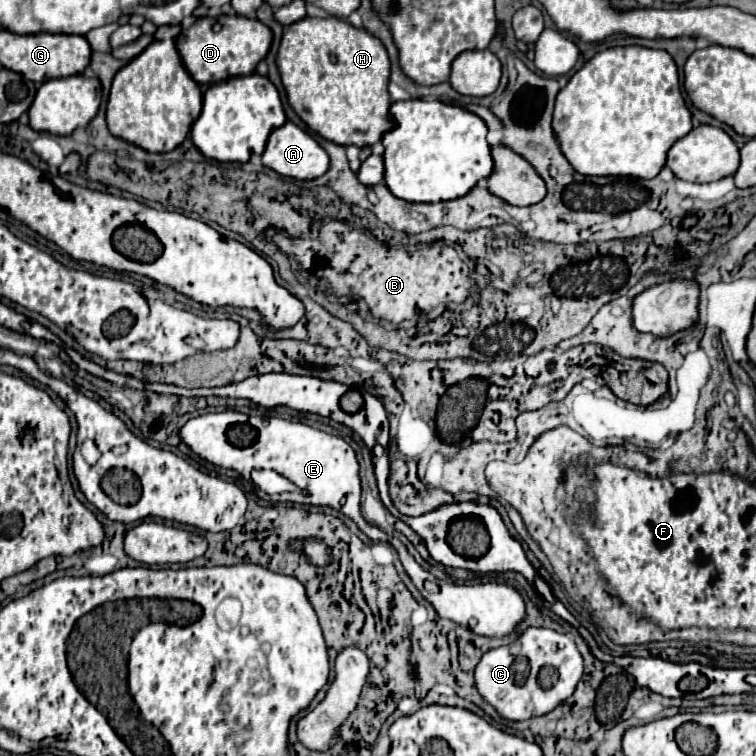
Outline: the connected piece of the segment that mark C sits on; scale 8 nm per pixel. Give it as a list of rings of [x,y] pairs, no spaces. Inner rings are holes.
[[[526,628],[512,644],[488,650],[476,666],[478,692],[508,720],[526,720],[546,714],[564,702],[582,678],[582,656],[566,634],[550,628]],[[542,666],[554,666],[558,670],[558,682],[552,688],[538,686],[538,670]]]

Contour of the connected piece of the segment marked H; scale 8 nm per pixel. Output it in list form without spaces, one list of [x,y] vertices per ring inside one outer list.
[[[306,16],[290,24],[282,34],[276,64],[290,106],[302,118],[302,122],[322,138],[340,146],[348,146],[348,144],[370,146],[378,142],[386,130],[392,128],[392,120],[388,118],[390,60],[382,42],[376,36],[372,36],[368,30],[354,28],[346,20],[338,20],[334,16],[328,18]]]

